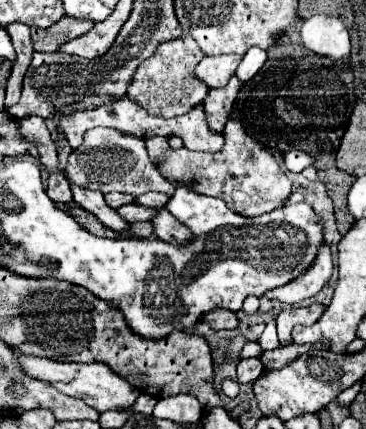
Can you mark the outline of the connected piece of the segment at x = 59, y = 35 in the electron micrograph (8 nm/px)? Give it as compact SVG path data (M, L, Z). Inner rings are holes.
M65 16L61 22L53 24L49 30L31 28L33 48L35 48L35 52L47 52L47 54L59 52L59 48L65 42L69 42L77 36L83 36L85 32L91 30L91 26L93 26L93 22L77 22L75 18Z

